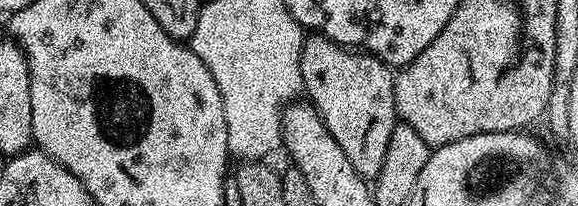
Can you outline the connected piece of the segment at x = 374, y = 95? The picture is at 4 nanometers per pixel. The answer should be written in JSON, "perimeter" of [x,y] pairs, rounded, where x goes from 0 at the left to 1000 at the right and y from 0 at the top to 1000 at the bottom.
{"perimeter":[[[538,170],[526,194],[521,228],[521,383],[529,485],[552,544],[562,617],[569,617],[569,646],[576,655],[576,675],[583,675],[590,733],[597,733],[604,791],[611,791],[611,811],[631,869],[647,869],[659,830],[659,791],[666,791],[666,733],[673,733],[673,675],[687,602],[685,359],[678,320],[633,248],[585,218],[557,170]]]}

